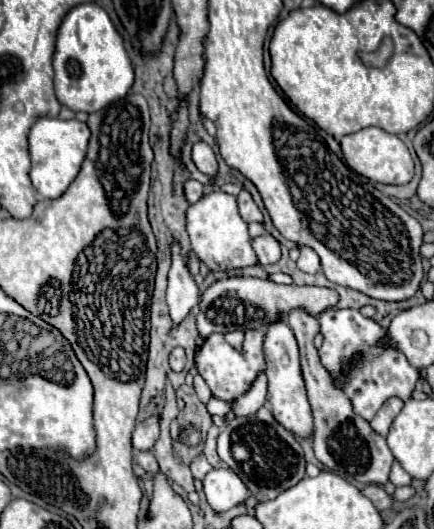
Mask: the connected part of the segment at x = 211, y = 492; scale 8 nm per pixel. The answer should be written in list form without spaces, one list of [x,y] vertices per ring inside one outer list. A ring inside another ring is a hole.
[[[213,469],[203,479],[203,493],[213,511],[227,511],[249,495],[245,483],[231,469]]]

